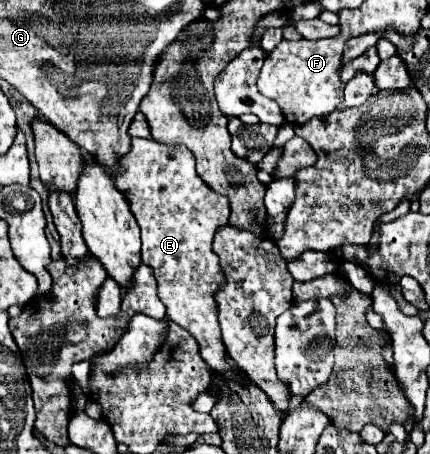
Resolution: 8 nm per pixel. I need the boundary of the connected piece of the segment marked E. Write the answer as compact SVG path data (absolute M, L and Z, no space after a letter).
M131 139L131 151L119 157L115 165L115 187L127 197L131 211L141 227L141 259L155 273L159 285L159 299L167 307L167 319L185 327L199 345L201 357L211 369L223 377L231 377L233 371L225 361L225 345L221 341L217 323L217 305L213 301L215 291L225 283L219 267L219 259L211 249L217 227L229 223L229 199L207 187L195 173L195 157L185 147L167 147L153 139Z

